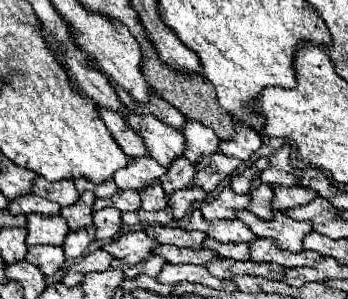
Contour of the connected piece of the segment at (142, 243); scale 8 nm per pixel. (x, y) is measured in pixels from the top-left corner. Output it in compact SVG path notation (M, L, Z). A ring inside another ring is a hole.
M143 230L141 232L127 232L123 234L121 238L113 240L113 242L107 242L103 248L115 256L115 258L121 258L129 264L139 264L143 262L147 256L153 254L153 248L157 246L159 242L155 238L149 238Z

